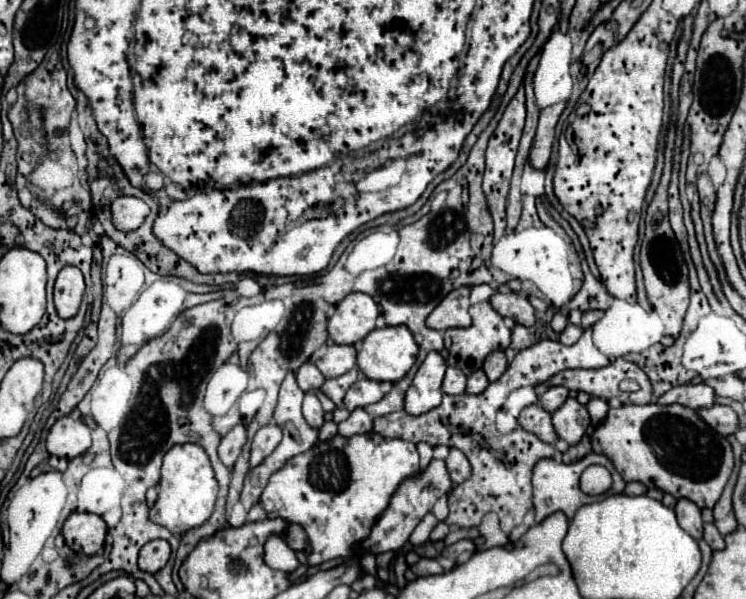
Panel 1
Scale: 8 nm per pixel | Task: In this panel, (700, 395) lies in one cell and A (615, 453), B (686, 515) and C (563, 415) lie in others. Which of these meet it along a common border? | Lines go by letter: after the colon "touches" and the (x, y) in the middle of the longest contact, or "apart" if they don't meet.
A: touches (678, 404)
B: apart
C: apart

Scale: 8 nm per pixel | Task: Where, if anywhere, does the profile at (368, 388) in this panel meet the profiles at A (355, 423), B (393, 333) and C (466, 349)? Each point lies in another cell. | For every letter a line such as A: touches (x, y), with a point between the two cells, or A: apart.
A: touches (357, 408)
B: touches (373, 379)
C: apart

